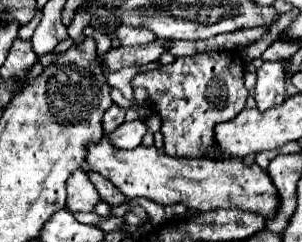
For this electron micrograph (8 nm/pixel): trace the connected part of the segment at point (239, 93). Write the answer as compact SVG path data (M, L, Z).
M213 50L213 52L201 52L195 56L179 56L175 62L167 66L157 66L151 72L135 74L131 80L133 88L145 88L151 108L155 114L163 118L161 134L165 138L165 152L171 156L207 156L211 154L213 146L213 126L219 122L227 122L235 118L247 100L247 88L243 84L245 74L245 62L239 58L237 52L227 50Z

